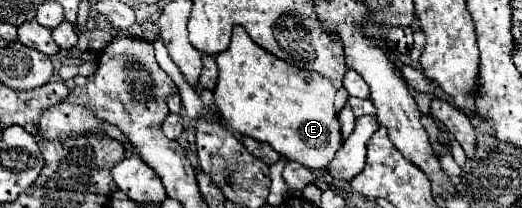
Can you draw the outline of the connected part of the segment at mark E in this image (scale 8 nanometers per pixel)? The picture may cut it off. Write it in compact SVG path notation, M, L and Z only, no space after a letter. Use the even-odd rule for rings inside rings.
M243 27L233 29L231 45L225 53L217 55L217 65L219 65L219 81L213 91L213 97L223 119L233 131L253 137L255 141L269 143L281 157L297 161L311 171L325 169L331 163L337 149L343 145L343 137L337 119L337 109L333 105L337 89L331 85L331 81L327 81L327 77L315 71L303 71L295 65L277 59L275 55L255 45Z

